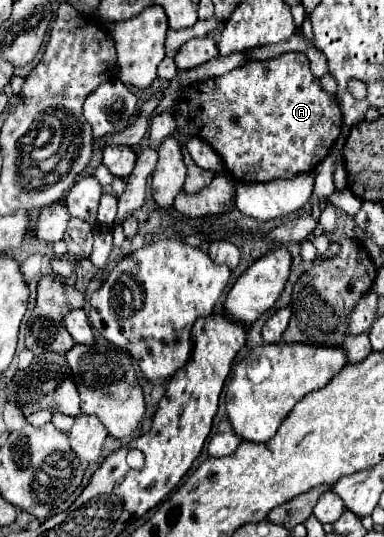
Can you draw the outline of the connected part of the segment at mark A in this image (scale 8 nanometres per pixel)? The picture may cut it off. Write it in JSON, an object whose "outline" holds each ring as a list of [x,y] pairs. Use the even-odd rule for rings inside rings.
{"outline":[[[282,53],[266,61],[244,63],[222,77],[212,77],[188,91],[182,91],[174,109],[178,109],[178,127],[190,137],[196,137],[200,131],[200,139],[210,143],[222,157],[228,173],[232,171],[236,179],[246,183],[272,181],[280,177],[288,179],[296,173],[312,171],[320,161],[324,161],[324,157],[328,157],[342,131],[338,101],[320,87],[320,79],[312,75],[310,61],[304,53]]]}

